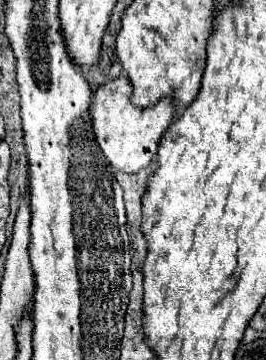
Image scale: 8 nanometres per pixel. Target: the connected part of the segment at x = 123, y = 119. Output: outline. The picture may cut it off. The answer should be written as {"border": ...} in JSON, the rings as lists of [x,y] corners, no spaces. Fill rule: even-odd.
{"border":[[[124,76],[98,86],[90,102],[90,120],[92,120],[96,144],[100,146],[100,150],[104,152],[104,156],[110,160],[114,168],[128,174],[138,174],[142,168],[146,168],[152,162],[162,132],[168,128],[174,114],[176,110],[170,100],[158,102],[154,108],[146,108],[146,110],[138,110],[136,106],[132,106],[130,82],[126,82]]]}

